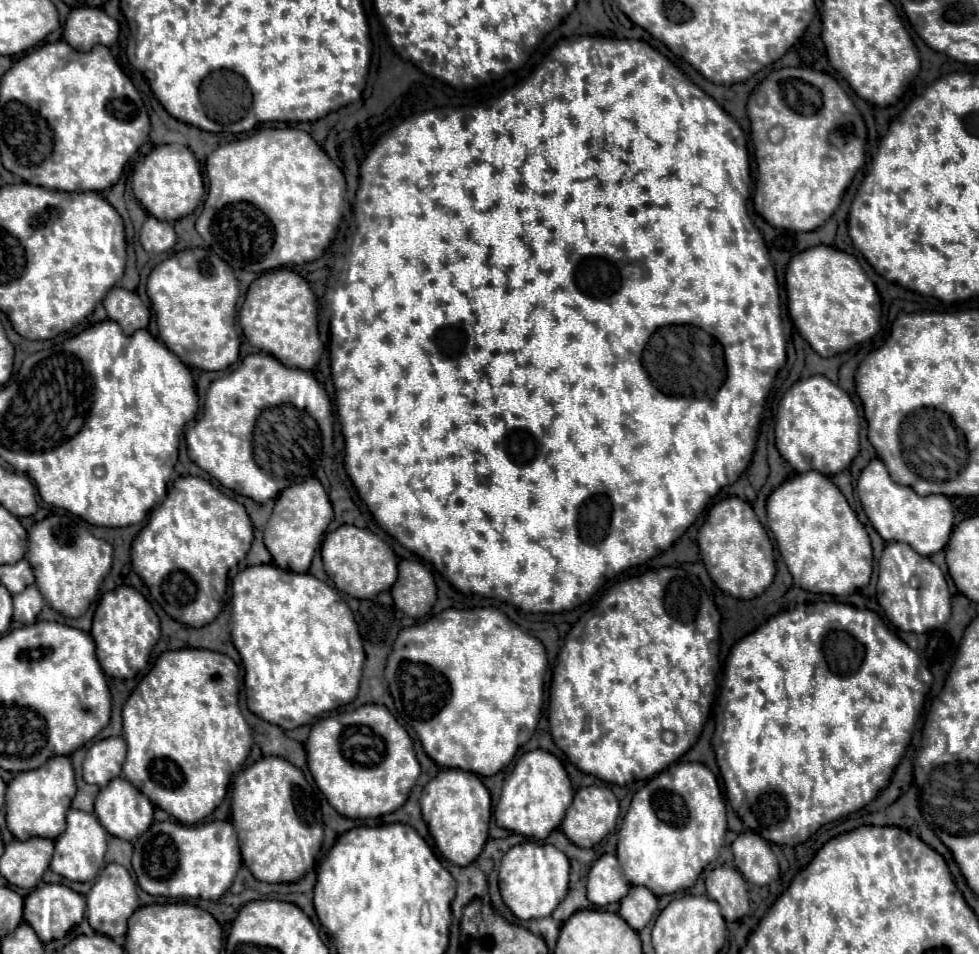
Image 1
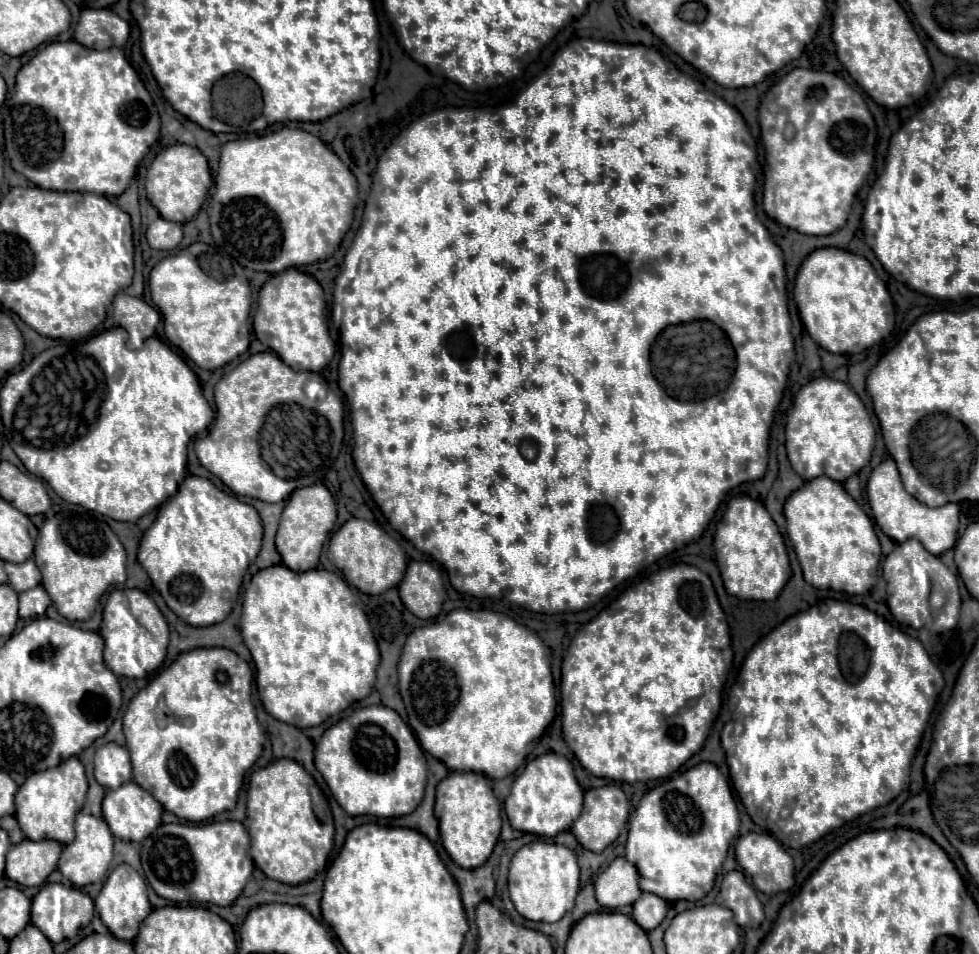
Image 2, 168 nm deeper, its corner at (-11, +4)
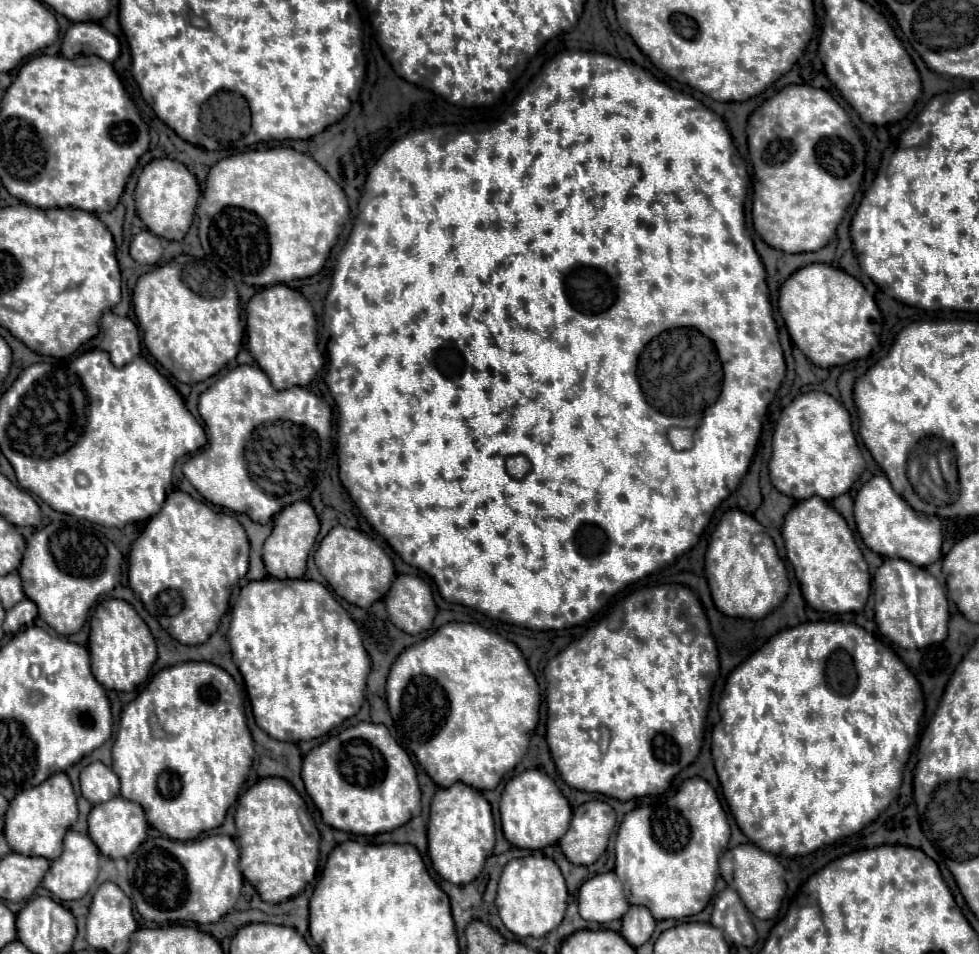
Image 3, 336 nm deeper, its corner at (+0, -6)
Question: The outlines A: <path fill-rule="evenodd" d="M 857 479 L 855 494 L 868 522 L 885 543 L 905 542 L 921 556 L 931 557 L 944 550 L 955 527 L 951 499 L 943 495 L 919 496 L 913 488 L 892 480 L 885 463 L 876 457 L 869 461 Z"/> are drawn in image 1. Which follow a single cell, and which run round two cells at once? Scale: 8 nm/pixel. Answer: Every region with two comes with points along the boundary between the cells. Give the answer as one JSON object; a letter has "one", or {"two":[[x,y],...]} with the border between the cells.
{"A":"one"}

